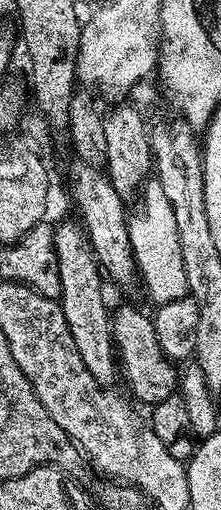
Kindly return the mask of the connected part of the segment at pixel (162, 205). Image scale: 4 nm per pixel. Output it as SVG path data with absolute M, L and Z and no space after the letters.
M155 178L146 179L139 195L141 201L128 217L131 250L137 263L140 283L145 283L145 292L154 300L154 305L160 306L183 298L189 291L183 254L180 253L179 231L171 202Z

